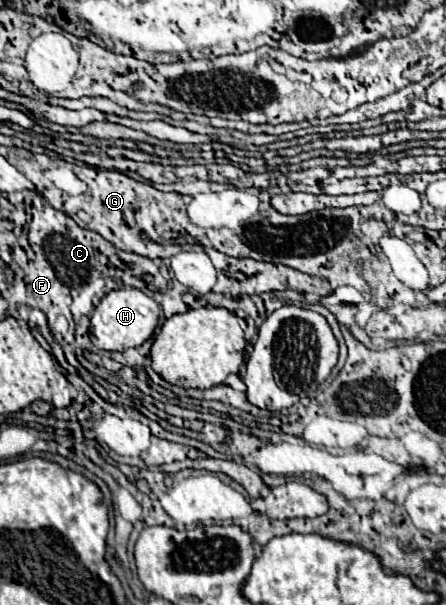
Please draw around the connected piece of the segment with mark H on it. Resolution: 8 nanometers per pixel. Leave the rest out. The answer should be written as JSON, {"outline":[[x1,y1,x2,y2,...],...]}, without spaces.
{"outline":[[124,287,110,291,90,316,90,341,98,349,106,351,126,351,130,347,140,347,146,339,152,337,160,317,160,305,134,287]]}

